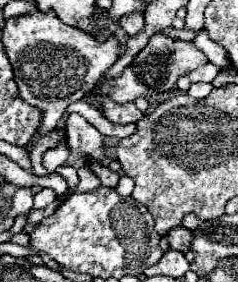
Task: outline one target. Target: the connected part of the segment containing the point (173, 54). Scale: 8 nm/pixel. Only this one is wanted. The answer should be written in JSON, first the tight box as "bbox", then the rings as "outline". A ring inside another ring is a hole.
{"bbox":[85,34,209,110],"outline":[[[155,34],[149,38],[147,46],[133,58],[133,64],[129,64],[123,74],[109,78],[109,80],[103,80],[91,94],[85,96],[85,102],[89,102],[91,106],[101,110],[103,98],[111,98],[117,104],[127,104],[127,102],[133,102],[137,96],[149,98],[149,96],[155,96],[159,92],[169,92],[175,88],[175,82],[179,76],[189,74],[191,70],[195,70],[197,66],[201,66],[205,62],[209,62],[207,56],[201,50],[197,50],[191,42],[175,40],[175,38],[169,38],[163,34]]]}

